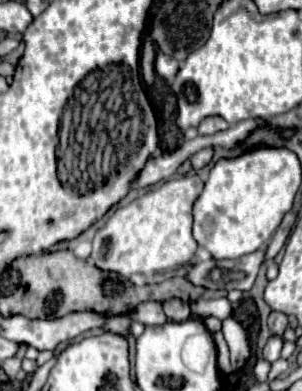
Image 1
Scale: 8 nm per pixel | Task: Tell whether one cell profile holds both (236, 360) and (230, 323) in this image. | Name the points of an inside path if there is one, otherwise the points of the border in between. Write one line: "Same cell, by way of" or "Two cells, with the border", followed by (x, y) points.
Same cell, by way of (236, 342)

